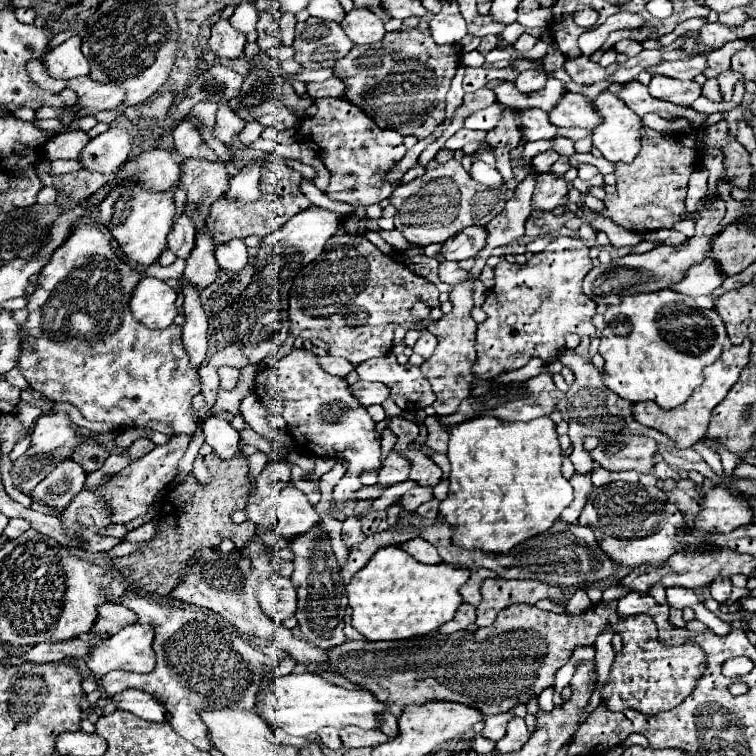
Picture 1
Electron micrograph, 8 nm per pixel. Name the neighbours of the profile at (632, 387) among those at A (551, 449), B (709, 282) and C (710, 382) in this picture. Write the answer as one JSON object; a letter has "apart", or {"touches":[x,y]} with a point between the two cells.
{"A":"apart","B":{"touches":[682,293]},"C":{"touches":[692,392]}}

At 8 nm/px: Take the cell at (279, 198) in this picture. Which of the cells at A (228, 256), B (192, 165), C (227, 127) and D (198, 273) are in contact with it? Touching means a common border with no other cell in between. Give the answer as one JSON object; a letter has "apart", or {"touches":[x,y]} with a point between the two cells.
{"A":{"touches":[230,240]},"B":{"touches":[211,205]},"C":"apart","D":{"touches":[211,233]}}

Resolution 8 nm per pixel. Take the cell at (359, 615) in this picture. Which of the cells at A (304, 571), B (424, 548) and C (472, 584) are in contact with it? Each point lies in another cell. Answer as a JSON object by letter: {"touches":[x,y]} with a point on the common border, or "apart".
{"A":{"touches":[346,595]},"B":{"touches":[417,559]},"C":{"touches":[462,585]}}

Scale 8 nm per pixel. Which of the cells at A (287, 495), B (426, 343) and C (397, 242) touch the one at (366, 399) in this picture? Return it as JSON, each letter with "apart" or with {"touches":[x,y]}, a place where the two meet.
{"A":"apart","B":"apart","C":"apart"}

